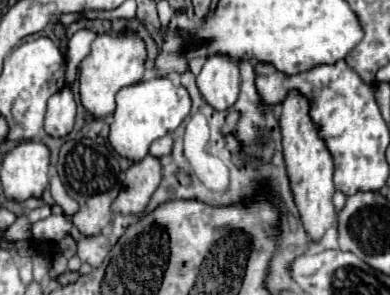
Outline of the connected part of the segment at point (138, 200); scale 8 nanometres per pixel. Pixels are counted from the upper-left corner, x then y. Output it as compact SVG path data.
M146 155L144 159L130 165L126 171L124 187L112 203L112 211L122 215L142 215L152 193L162 181L160 159Z

